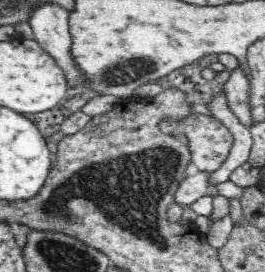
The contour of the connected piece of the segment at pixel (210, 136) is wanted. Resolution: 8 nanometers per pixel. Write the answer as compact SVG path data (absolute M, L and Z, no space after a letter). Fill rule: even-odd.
M195 111L183 119L164 119L162 131L171 136L183 134L190 150L190 163L208 173L222 166L234 142L234 135L222 121Z

